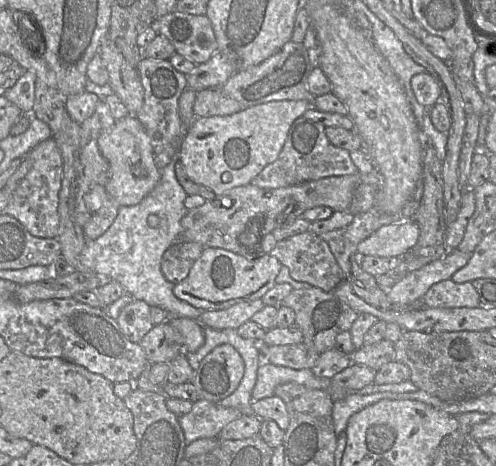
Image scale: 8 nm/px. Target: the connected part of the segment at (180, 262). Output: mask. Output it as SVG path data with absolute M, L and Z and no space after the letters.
M193 242L173 244L162 257L161 271L164 277L175 285L182 282L203 250L201 245Z

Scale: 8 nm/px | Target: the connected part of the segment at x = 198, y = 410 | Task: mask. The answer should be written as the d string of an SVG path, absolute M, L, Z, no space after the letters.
M200 399L188 414L179 418L186 445L201 438L218 438L226 425L242 415L238 409Z

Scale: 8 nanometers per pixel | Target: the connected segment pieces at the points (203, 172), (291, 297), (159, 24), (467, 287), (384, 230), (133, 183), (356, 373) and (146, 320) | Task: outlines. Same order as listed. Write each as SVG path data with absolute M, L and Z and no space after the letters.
M277 100L251 106L226 116L195 118L186 130L179 149L179 160L188 177L212 190L216 196L239 186L245 186L281 152L292 123L312 107L307 100Z
M317 287L292 290L280 303L295 312L295 324L301 329L303 343L313 347L320 354L335 348L336 337L343 331L350 331L358 314L346 303L342 302L333 291L325 292Z
M173 11L157 18L151 26L169 39L176 53L195 64L207 62L218 50L212 23L206 15Z
M452 279L435 283L422 299L431 308L479 307L479 296L472 283L456 283Z
M401 220L380 227L359 243L357 251L364 256L399 257L413 247L419 228L413 220Z
M135 115L116 120L99 136L98 147L109 165L105 190L120 207L137 205L159 183L161 174L154 160L151 139Z
M352 363L331 379L328 392L332 400L335 402L344 399L373 383L376 372L366 365Z
M133 300L124 307L116 322L125 337L133 343L140 343L142 338L154 327L151 307L140 300Z

